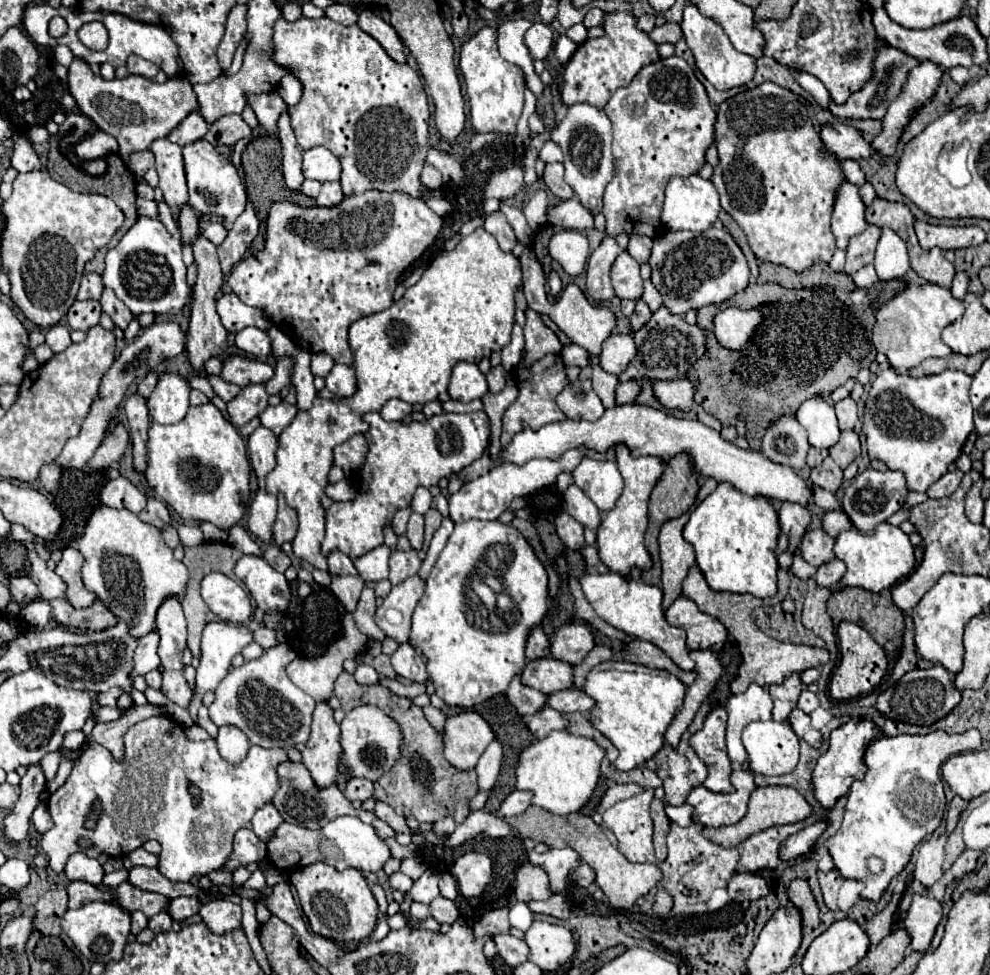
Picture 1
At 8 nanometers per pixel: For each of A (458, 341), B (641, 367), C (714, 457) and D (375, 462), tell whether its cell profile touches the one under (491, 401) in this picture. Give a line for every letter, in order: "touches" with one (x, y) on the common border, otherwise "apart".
A: apart
B: apart
C: touches (496, 456)
D: touches (489, 422)

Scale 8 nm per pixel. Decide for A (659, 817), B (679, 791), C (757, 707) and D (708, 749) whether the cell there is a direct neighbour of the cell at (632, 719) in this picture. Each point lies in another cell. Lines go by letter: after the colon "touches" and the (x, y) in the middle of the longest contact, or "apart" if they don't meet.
A: apart
B: touches (659, 750)
C: apart
D: apart

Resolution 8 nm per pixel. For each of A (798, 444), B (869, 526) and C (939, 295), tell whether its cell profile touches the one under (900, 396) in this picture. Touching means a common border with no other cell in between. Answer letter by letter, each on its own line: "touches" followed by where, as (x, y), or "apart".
A: apart
B: touches (904, 477)
C: touches (897, 372)

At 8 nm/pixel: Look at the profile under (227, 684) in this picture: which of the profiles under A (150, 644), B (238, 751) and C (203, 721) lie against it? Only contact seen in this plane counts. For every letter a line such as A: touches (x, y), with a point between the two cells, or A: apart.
A: apart
B: touches (238, 728)
C: touches (211, 718)

